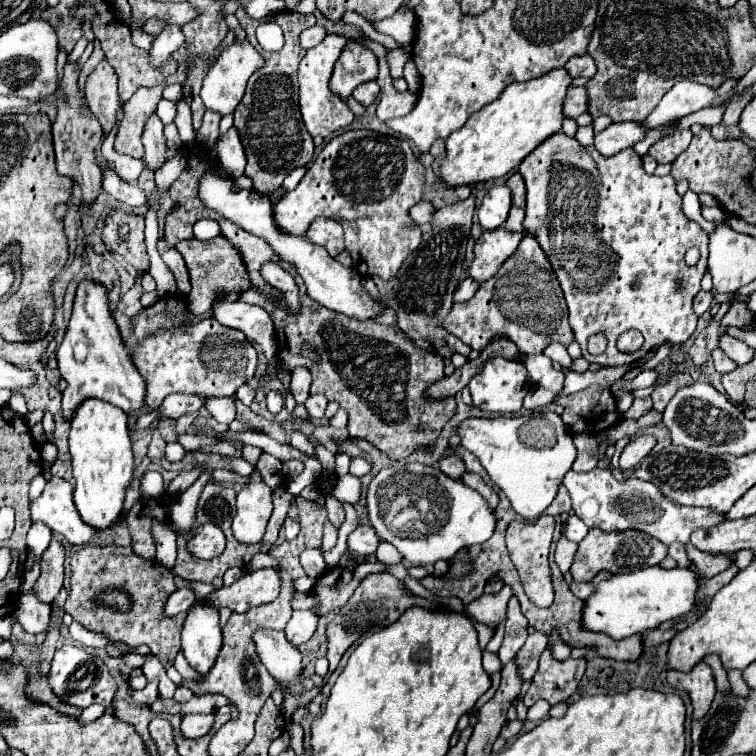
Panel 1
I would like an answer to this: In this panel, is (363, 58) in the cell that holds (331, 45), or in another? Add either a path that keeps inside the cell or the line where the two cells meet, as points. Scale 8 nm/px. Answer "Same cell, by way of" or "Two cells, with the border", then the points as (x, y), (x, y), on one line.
Two cells, with the border (347, 100), (341, 99), (336, 93), (333, 93), (329, 83), (335, 63), (341, 56), (348, 39)

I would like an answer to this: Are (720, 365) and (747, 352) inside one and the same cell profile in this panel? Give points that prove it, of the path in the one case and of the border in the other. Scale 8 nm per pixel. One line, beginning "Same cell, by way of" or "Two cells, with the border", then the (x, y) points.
Two cells, with the border (718, 346), (733, 361), (735, 361), (735, 363), (737, 363), (738, 366)

